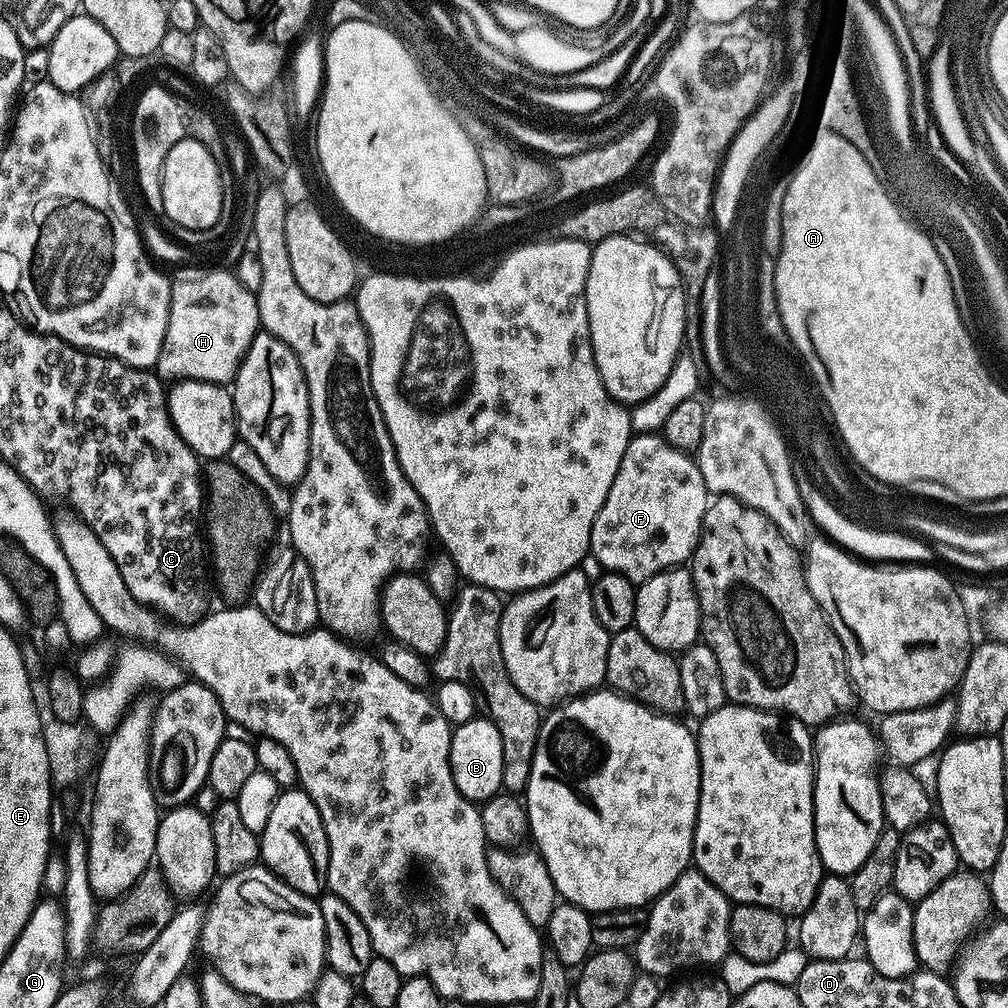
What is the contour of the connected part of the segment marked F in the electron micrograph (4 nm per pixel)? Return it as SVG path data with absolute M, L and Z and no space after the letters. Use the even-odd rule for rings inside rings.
M636 434L622 454L622 466L614 474L614 486L602 502L602 510L594 518L590 534L591 555L601 564L601 569L622 574L637 586L645 584L654 574L667 568L684 566L692 559L704 526L704 515L710 503L710 493L702 478L702 470L687 452L680 452L664 441L660 434Z

